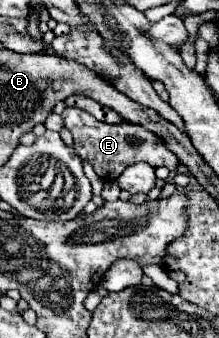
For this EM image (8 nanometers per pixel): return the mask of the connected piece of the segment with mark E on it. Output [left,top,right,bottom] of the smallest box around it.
[61,109,179,179]

